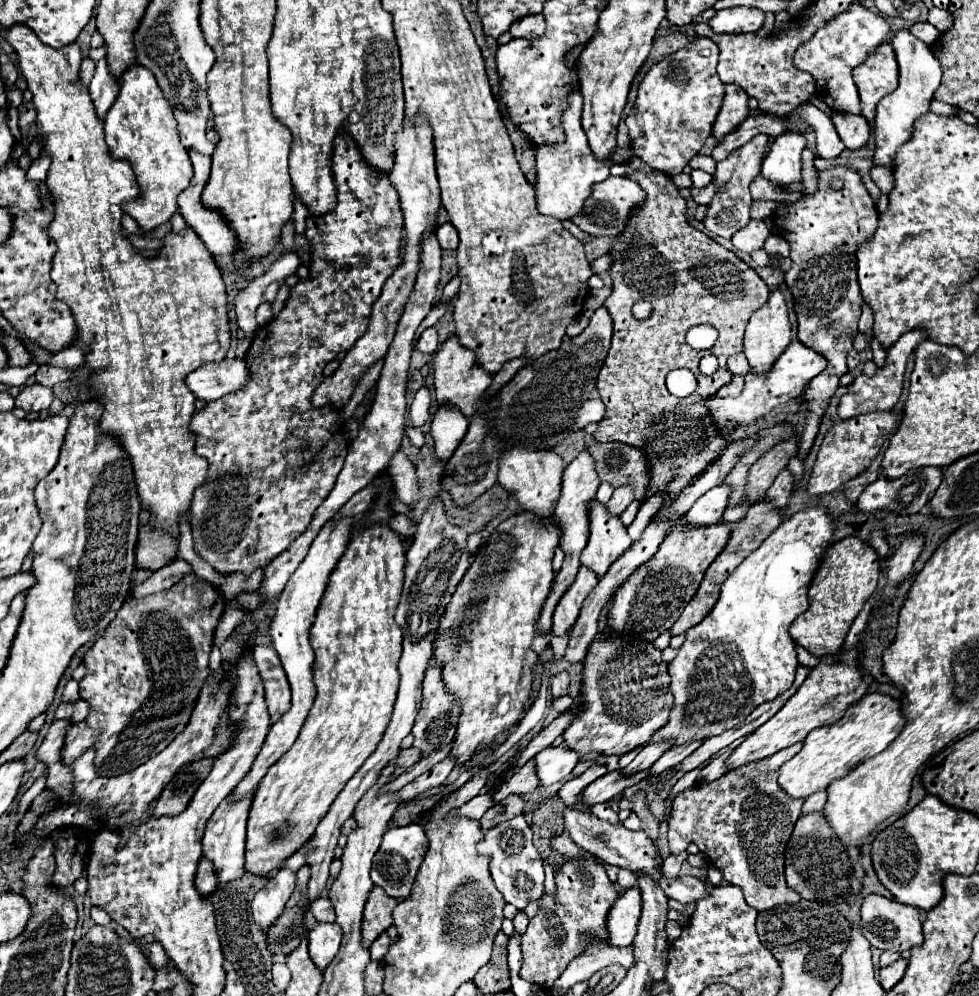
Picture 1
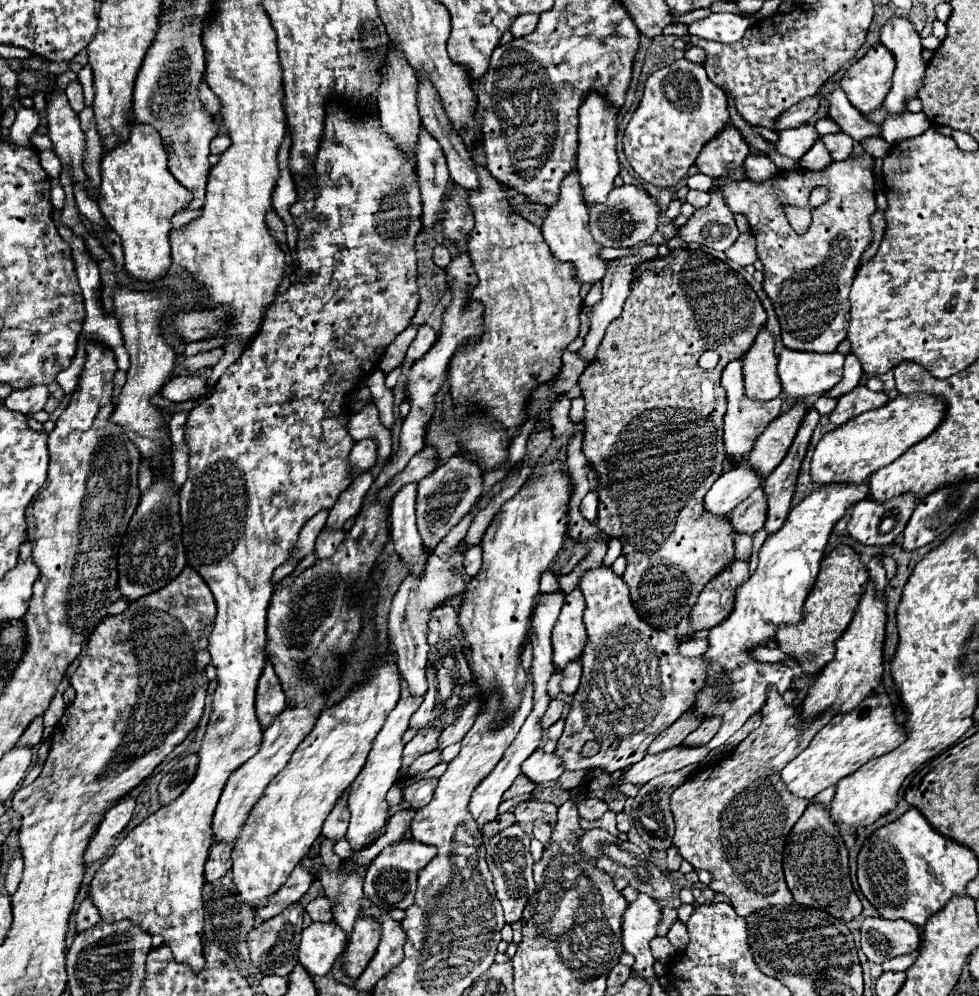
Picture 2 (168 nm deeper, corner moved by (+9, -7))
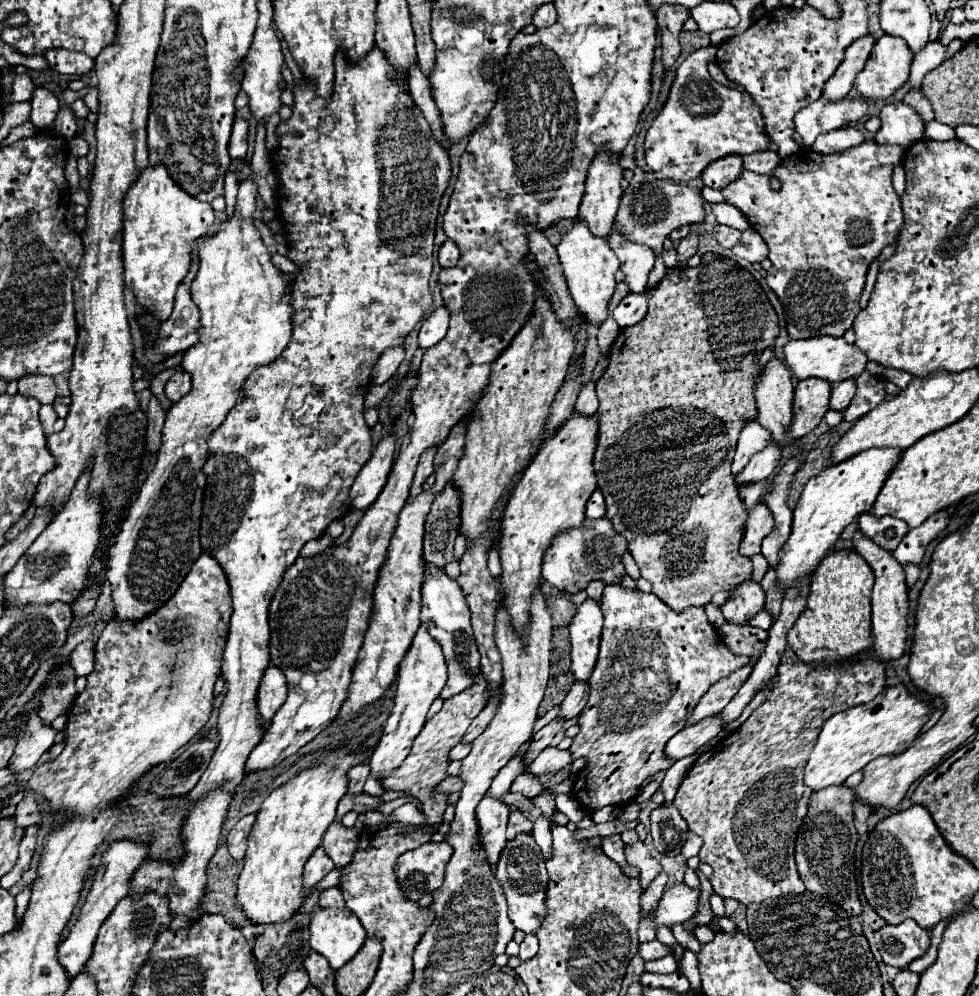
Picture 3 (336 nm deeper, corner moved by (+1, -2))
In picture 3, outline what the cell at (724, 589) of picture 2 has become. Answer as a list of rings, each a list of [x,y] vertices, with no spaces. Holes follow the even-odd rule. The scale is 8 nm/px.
[[[748,580],[736,586],[732,598],[722,606],[722,614],[728,622],[744,626],[752,616],[764,610],[764,602],[766,602],[764,590],[754,580]]]

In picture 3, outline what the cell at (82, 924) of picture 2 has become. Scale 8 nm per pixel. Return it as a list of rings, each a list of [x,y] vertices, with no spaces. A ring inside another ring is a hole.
[[[126,838],[110,842],[108,850],[102,854],[100,864],[94,874],[92,888],[80,910],[80,916],[78,916],[76,924],[72,926],[70,934],[66,936],[66,940],[62,940],[58,946],[58,962],[66,970],[68,978],[74,978],[76,974],[80,974],[80,970],[84,970],[84,964],[92,956],[92,944],[96,942],[96,932],[98,932],[100,924],[104,924],[104,920],[110,916],[114,906],[128,894],[128,880],[132,878],[132,872],[136,872],[136,868],[140,868],[140,860],[146,860],[148,854],[150,854],[150,846],[146,842],[134,842],[134,840],[126,840]]]

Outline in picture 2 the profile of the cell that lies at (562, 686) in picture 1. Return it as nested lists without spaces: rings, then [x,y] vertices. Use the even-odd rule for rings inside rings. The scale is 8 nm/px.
[[[552,699],[544,717],[542,717],[542,727],[548,729],[552,723],[556,723],[562,717],[562,709],[564,709],[564,701],[562,699]]]

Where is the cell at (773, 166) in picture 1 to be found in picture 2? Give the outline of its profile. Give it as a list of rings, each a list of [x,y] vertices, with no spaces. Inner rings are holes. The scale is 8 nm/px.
[[[800,125],[796,129],[786,129],[780,133],[774,149],[784,157],[802,157],[816,141],[818,133],[812,125]]]

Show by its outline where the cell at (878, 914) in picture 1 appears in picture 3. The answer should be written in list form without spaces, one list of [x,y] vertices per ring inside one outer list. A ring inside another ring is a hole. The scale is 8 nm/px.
[[[906,920],[898,926],[888,924],[876,930],[874,938],[882,960],[900,970],[904,970],[912,960],[920,958],[930,946],[930,932],[920,928],[914,920]]]

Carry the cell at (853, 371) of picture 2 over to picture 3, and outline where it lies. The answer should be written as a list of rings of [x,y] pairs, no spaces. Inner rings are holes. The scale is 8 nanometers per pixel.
[[[848,380],[848,382],[840,382],[832,388],[832,400],[830,400],[830,410],[836,410],[836,412],[844,412],[854,396],[854,390],[856,390],[856,382],[854,380]]]

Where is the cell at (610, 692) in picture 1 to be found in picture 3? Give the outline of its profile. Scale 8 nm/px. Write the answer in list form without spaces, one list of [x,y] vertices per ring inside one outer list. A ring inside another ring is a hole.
[[[608,586],[604,588],[600,608],[604,614],[600,654],[590,678],[588,704],[578,716],[578,726],[582,730],[570,746],[572,758],[586,758],[586,766],[574,784],[574,798],[592,812],[604,806],[624,806],[632,802],[648,776],[668,770],[674,760],[664,754],[666,742],[686,726],[688,716],[692,716],[692,710],[712,684],[730,676],[750,660],[726,648],[700,606],[688,606],[684,612],[674,612],[654,594]]]

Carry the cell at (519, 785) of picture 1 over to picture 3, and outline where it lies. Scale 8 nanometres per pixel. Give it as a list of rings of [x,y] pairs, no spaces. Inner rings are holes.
[[[524,772],[522,776],[518,776],[514,782],[512,782],[512,792],[518,792],[526,798],[536,798],[540,792],[542,792],[542,784],[538,782],[536,776],[532,776],[530,772]]]

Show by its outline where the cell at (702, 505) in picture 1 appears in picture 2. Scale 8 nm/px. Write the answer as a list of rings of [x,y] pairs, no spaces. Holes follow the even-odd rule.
[[[736,465],[714,481],[704,497],[704,509],[716,517],[724,517],[760,485],[762,479],[748,465]]]

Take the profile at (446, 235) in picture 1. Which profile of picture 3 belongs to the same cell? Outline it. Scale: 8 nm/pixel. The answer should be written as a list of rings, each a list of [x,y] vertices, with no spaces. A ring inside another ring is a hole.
[[[448,238],[448,240],[440,246],[438,262],[440,262],[442,268],[450,268],[450,266],[454,266],[454,264],[458,262],[458,258],[460,258],[460,250],[458,250],[458,246]]]

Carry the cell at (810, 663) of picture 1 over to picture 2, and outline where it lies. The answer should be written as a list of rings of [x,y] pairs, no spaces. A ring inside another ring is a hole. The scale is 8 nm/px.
[[[758,647],[752,651],[752,657],[758,661],[788,661],[788,655],[778,647]]]

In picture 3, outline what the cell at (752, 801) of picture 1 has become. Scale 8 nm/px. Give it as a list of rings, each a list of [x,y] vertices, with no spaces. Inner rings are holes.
[[[800,658],[786,660],[778,668],[778,680],[762,706],[758,706],[750,718],[730,736],[710,748],[690,768],[682,780],[674,806],[688,822],[688,828],[704,840],[700,860],[714,868],[710,882],[714,892],[722,898],[734,898],[748,906],[766,898],[782,894],[804,892],[804,882],[798,876],[794,864],[794,840],[802,818],[808,810],[812,790],[804,784],[804,764],[814,748],[824,722],[836,712],[870,702],[886,688],[886,666],[876,658],[864,658],[858,662],[834,662],[834,664],[806,664]]]

